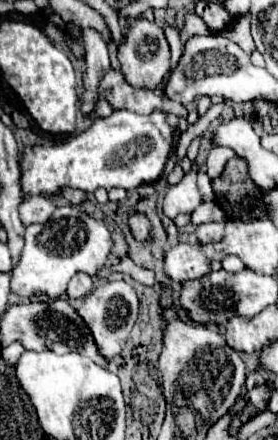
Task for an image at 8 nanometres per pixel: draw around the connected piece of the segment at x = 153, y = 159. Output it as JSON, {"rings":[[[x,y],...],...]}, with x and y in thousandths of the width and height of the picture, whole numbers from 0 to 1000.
{"rings":[[[406,252],[392,266],[356,266],[313,298],[241,316],[191,334],[97,334],[76,357],[76,411],[90,416],[83,439],[212,439],[219,425],[263,425],[335,439],[349,425],[406,430],[486,430],[514,416],[550,416],[579,402],[586,380],[622,343],[622,289],[601,275],[594,252],[550,252],[536,261],[493,261],[471,252]]]}

